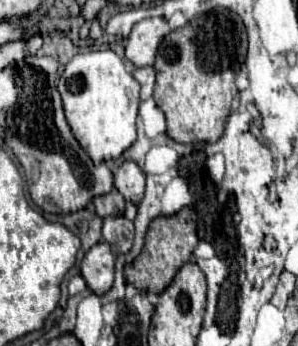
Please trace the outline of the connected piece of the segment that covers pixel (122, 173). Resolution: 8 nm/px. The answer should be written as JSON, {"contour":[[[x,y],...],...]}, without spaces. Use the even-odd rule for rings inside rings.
{"contour":[[[125,160],[115,170],[115,188],[125,196],[125,200],[139,202],[145,194],[145,172],[133,160]]]}

